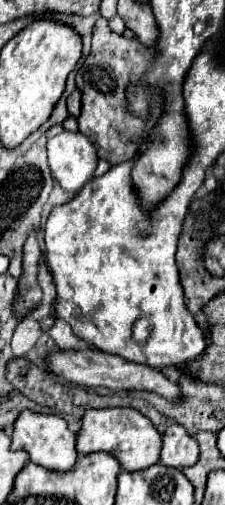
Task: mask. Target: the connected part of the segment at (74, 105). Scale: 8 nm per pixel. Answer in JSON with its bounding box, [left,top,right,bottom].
[66,89,80,117]

